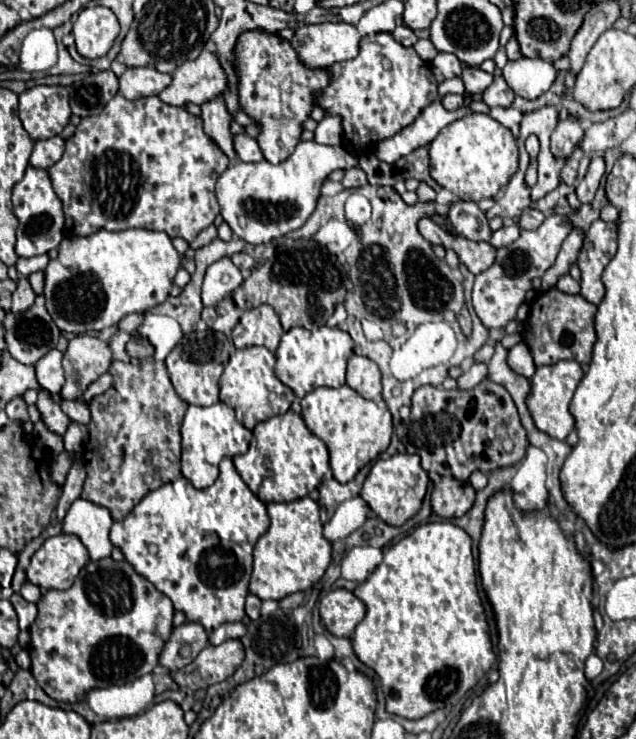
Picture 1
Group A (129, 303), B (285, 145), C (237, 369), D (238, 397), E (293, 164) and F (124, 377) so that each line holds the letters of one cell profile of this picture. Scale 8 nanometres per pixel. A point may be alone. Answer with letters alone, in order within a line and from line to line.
A
B
C D
E
F

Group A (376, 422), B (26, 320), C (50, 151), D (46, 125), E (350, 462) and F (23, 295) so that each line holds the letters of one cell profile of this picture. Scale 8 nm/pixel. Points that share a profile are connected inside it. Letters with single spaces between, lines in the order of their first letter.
A E
B
C
D
F

